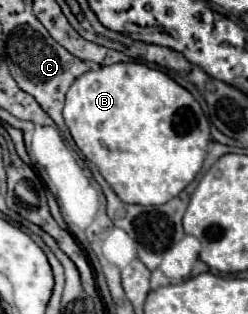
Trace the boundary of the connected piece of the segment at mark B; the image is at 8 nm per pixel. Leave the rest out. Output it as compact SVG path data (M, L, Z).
M113 63L83 73L67 91L63 117L77 147L93 165L97 165L103 179L123 203L163 205L177 197L201 171L211 139L207 117L193 95L169 75L149 69L143 63Z

